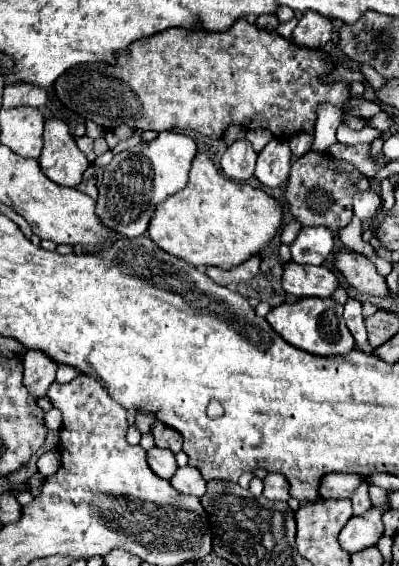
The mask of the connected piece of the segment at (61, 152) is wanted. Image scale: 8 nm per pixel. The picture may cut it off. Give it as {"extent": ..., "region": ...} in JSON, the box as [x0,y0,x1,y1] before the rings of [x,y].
{"extent":[39,119,89,187],"region":[[[61,119],[45,121],[45,147],[39,155],[43,173],[63,187],[77,187],[83,181],[83,171],[89,167],[87,157],[77,149],[77,143]]]}

